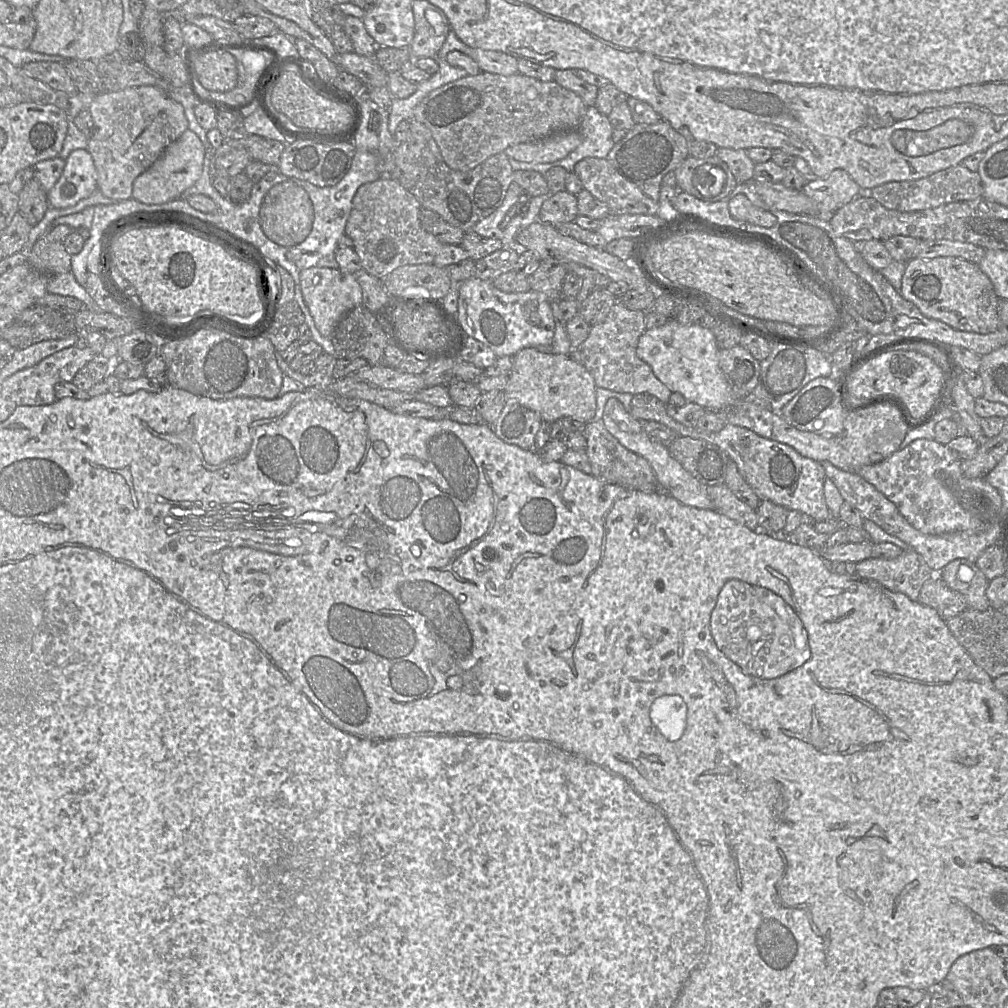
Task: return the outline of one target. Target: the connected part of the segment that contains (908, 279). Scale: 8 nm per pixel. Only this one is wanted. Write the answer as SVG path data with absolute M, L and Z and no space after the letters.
M959 257L909 260L899 293L915 304L926 317L942 321L957 330L988 334L999 326L1000 298L990 278L978 264Z

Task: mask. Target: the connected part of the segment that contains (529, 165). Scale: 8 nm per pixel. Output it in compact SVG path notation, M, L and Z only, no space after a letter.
M595 106L587 107L581 125L576 129L582 137L580 145L565 158L550 163L522 162L509 157L509 163L514 171L533 170L544 176L554 167L563 167L567 172L573 172L577 162L584 158L606 158L615 145L612 134L613 126L607 116L598 111Z

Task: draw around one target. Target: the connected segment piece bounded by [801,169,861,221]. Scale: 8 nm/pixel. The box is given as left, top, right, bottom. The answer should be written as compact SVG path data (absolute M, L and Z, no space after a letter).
M842 169L832 171L828 176L808 180L801 189L818 204L815 217L827 218L839 208L860 195L861 187Z

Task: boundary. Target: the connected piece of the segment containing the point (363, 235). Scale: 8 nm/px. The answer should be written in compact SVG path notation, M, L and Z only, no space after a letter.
M381 176L358 188L352 199L345 234L353 241L362 269L378 279L384 279L400 266L433 264L444 244L421 226L421 208L417 198L389 176Z

